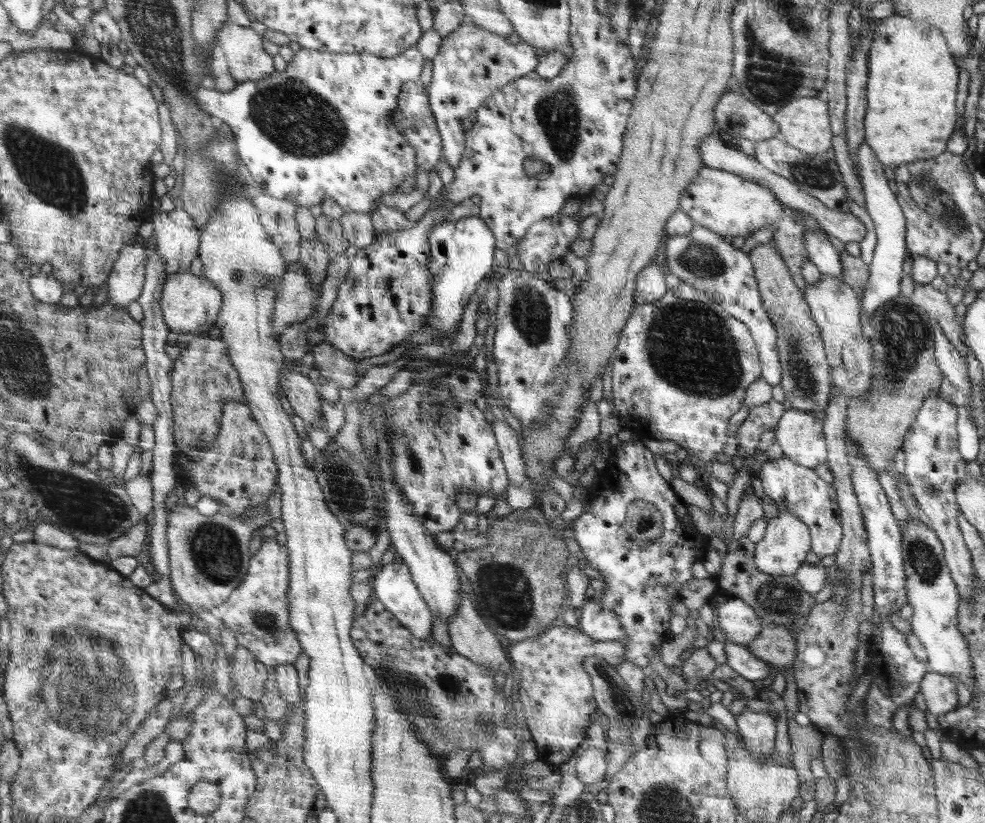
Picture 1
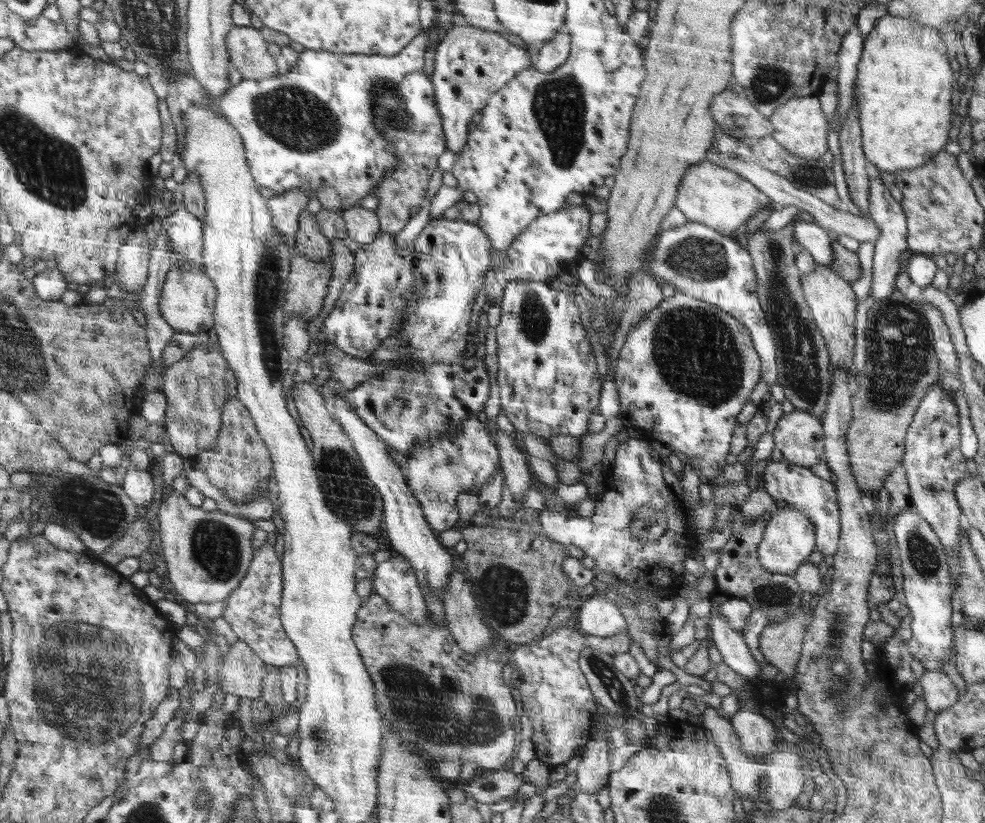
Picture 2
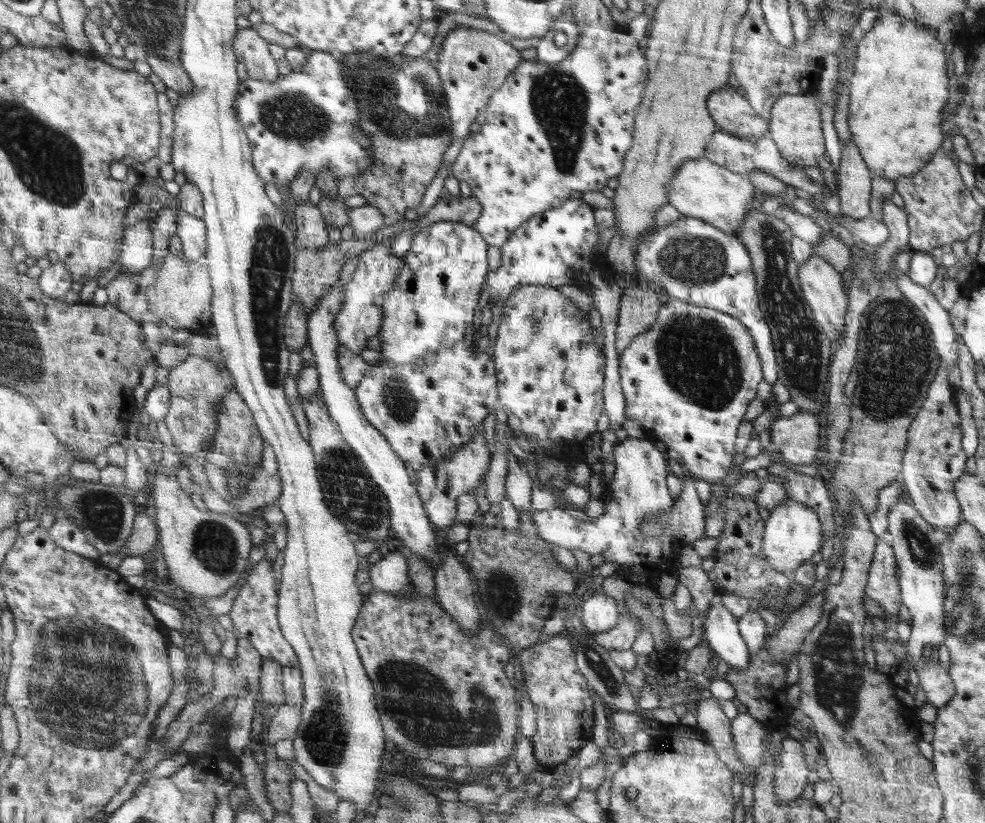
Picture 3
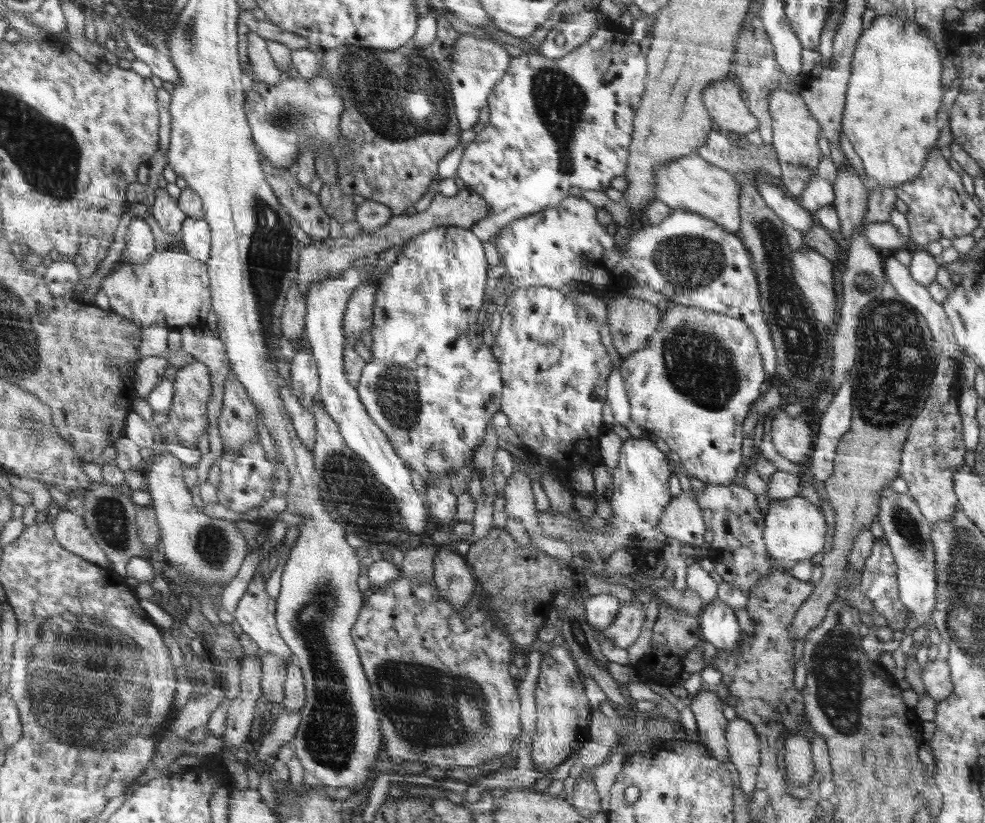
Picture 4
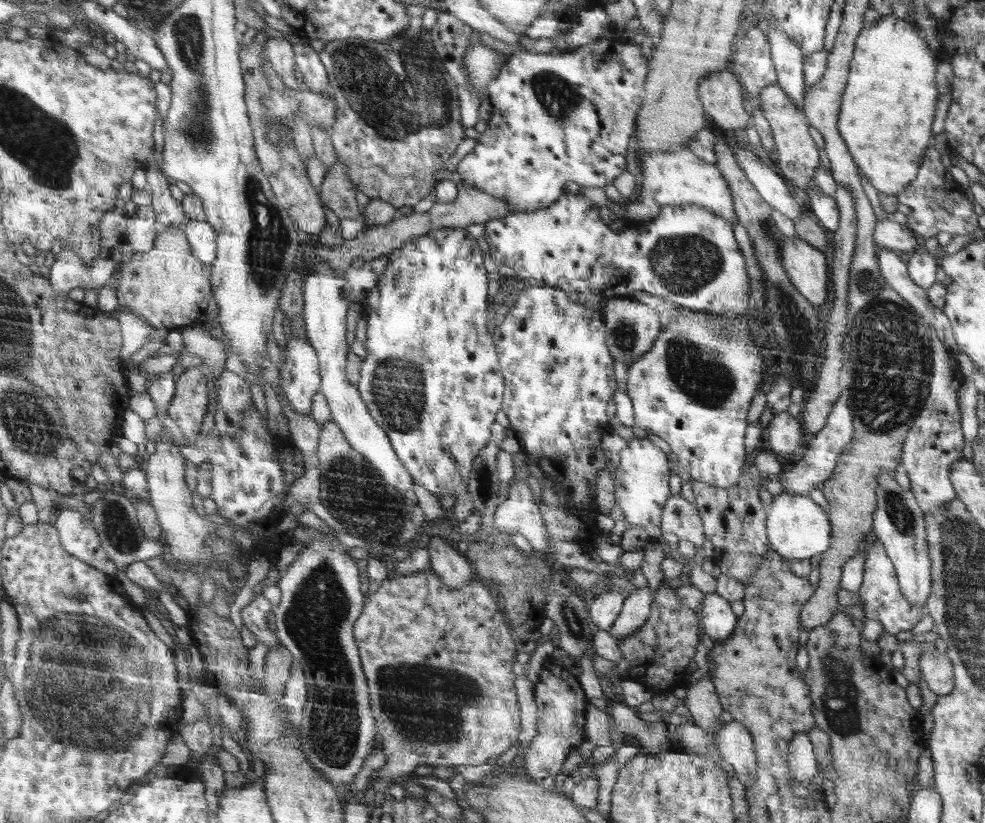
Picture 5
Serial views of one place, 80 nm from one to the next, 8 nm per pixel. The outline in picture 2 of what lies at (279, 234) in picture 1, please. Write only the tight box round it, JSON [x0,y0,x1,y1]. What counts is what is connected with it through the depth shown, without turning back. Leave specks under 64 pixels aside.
[267,187,308,254]

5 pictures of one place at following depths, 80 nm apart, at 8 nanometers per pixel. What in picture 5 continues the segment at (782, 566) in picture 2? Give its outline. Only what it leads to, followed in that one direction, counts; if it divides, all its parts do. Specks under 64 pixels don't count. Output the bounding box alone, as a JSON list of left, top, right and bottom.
[765,493,830,559]

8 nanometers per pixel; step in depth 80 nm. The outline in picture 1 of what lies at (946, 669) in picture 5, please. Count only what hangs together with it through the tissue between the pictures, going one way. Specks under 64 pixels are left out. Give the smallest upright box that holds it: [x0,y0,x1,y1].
[921,672,958,716]

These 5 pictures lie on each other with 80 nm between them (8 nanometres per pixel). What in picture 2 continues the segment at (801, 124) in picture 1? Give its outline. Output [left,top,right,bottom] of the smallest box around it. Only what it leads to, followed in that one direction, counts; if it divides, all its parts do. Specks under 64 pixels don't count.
[769,96,828,161]

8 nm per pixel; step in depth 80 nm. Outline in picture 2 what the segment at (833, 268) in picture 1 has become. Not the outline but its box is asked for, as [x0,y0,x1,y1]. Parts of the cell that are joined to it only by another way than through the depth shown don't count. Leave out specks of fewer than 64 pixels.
[791,221,835,268]

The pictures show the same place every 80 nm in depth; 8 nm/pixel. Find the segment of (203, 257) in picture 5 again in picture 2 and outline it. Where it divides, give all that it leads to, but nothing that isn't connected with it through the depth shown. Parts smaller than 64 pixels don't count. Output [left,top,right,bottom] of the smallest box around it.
[158,203,203,262]

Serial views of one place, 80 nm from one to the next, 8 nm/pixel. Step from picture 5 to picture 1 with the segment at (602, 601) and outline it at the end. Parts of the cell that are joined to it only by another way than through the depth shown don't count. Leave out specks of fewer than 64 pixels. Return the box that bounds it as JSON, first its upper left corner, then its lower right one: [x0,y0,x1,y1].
[577,597,627,641]

